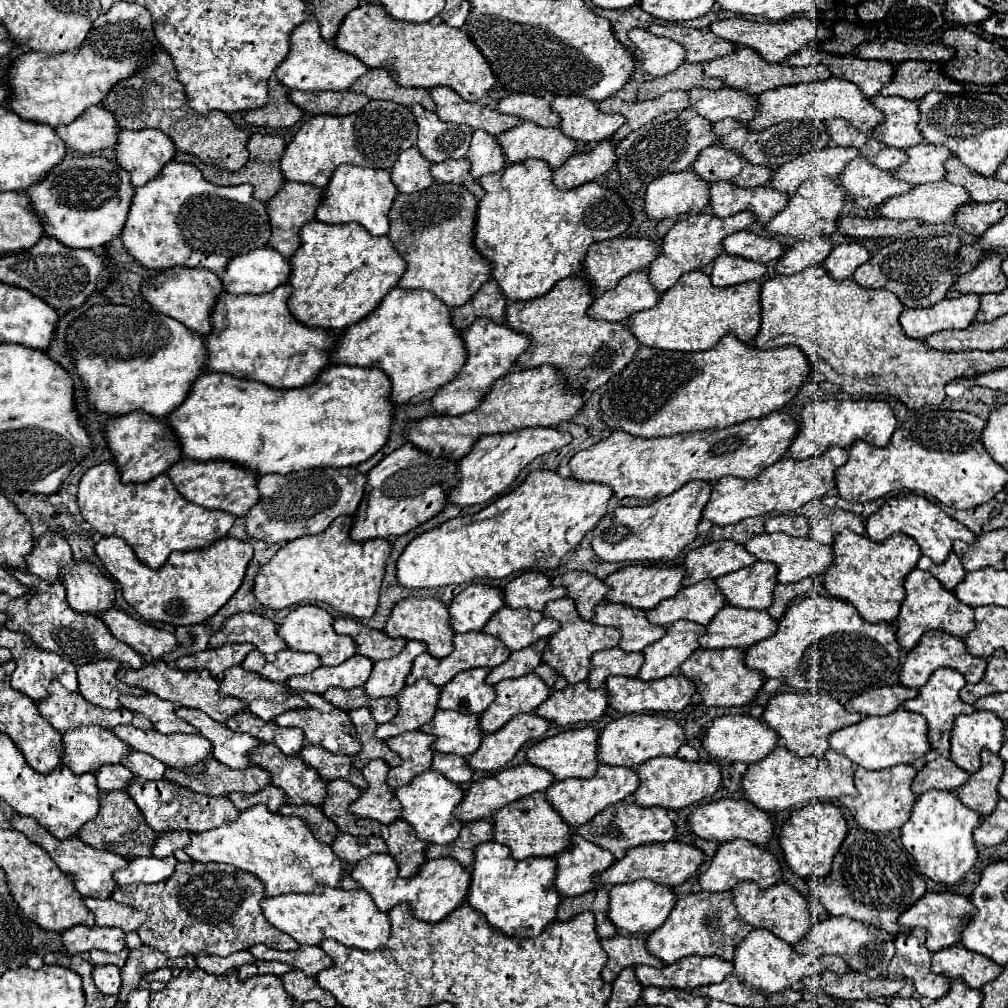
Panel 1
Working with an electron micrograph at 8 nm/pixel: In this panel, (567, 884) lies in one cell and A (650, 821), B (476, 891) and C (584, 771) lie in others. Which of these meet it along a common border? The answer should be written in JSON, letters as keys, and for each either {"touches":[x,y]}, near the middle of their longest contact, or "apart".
{"A":{"touches":[595,844]},"B":{"touches":[554,877]},"C":"apart"}

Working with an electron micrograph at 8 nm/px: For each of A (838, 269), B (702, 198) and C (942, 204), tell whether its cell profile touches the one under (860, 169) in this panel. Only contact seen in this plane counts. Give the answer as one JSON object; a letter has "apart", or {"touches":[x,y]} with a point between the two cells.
{"A":"apart","B":"apart","C":{"touches":[897,195]}}

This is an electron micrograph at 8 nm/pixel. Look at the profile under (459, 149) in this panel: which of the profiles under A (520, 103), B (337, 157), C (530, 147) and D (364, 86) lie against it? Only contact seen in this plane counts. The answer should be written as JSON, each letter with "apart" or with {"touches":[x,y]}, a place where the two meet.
{"A":"apart","B":{"touches":[417,124]},"C":"apart","D":{"touches":[423,106]}}

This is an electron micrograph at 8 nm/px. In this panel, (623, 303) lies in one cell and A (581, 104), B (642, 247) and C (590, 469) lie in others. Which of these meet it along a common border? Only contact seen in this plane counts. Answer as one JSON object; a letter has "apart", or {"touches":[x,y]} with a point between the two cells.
{"A":"apart","B":{"touches":[621,280]},"C":"apart"}

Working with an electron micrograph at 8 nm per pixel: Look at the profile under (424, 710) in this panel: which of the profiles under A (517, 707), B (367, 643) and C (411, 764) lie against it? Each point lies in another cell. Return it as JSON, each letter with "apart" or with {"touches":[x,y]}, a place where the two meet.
{"A":"apart","B":"apart","C":{"touches":[402,733]}}

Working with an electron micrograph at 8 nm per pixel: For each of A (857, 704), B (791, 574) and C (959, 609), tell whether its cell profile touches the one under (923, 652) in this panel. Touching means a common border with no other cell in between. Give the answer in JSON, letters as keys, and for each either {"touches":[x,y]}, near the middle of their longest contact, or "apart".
{"A":{"touches":[909,687]},"B":"apart","C":{"touches":[935,629]}}

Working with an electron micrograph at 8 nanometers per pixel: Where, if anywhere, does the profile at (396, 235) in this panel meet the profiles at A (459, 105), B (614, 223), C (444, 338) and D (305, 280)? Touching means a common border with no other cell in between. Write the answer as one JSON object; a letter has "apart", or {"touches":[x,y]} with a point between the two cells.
{"A":"apart","B":{"touches":[474,242]},"C":{"touches":[428,291]},"D":{"touches":[401,257]}}

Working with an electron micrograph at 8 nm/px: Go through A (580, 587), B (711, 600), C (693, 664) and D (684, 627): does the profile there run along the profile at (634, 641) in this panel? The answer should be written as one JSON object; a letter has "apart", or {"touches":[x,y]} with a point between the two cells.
{"A":{"touches":[594,607]},"B":{"touches":[651,622]},"C":"apart","D":{"touches":[655,641]}}

